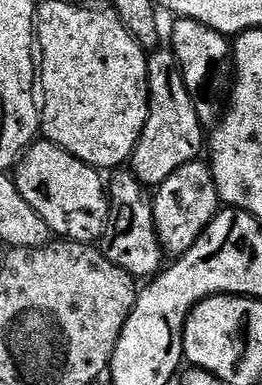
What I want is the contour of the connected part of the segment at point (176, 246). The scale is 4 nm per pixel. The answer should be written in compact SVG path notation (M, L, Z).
M191 160L176 168L159 184L152 194L154 227L158 233L158 243L167 255L177 256L202 234L202 229L213 220L220 206L218 189L209 165L205 161Z

